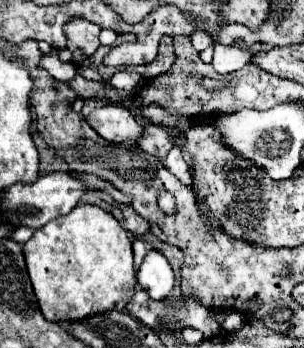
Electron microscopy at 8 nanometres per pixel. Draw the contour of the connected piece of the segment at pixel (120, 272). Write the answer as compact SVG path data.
M78 203L68 215L52 219L44 225L44 229L36 229L32 239L24 243L24 257L38 305L44 319L50 323L72 323L98 313L122 311L132 299L138 285L128 231L118 223L114 215L106 213L96 205Z

